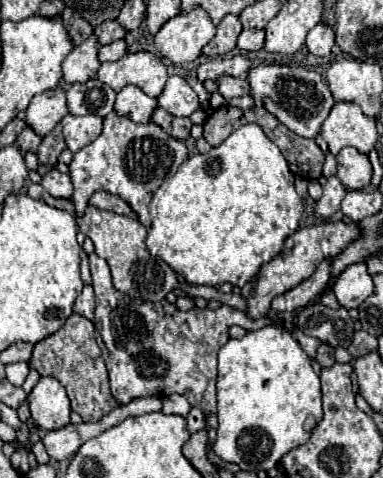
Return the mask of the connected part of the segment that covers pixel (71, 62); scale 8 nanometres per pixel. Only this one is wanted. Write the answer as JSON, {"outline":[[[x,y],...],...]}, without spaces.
{"outline":[[[90,36],[84,40],[80,46],[76,46],[64,60],[62,70],[64,70],[64,82],[66,84],[76,84],[76,82],[88,82],[96,78],[96,72],[100,68],[98,62],[98,40]]]}

